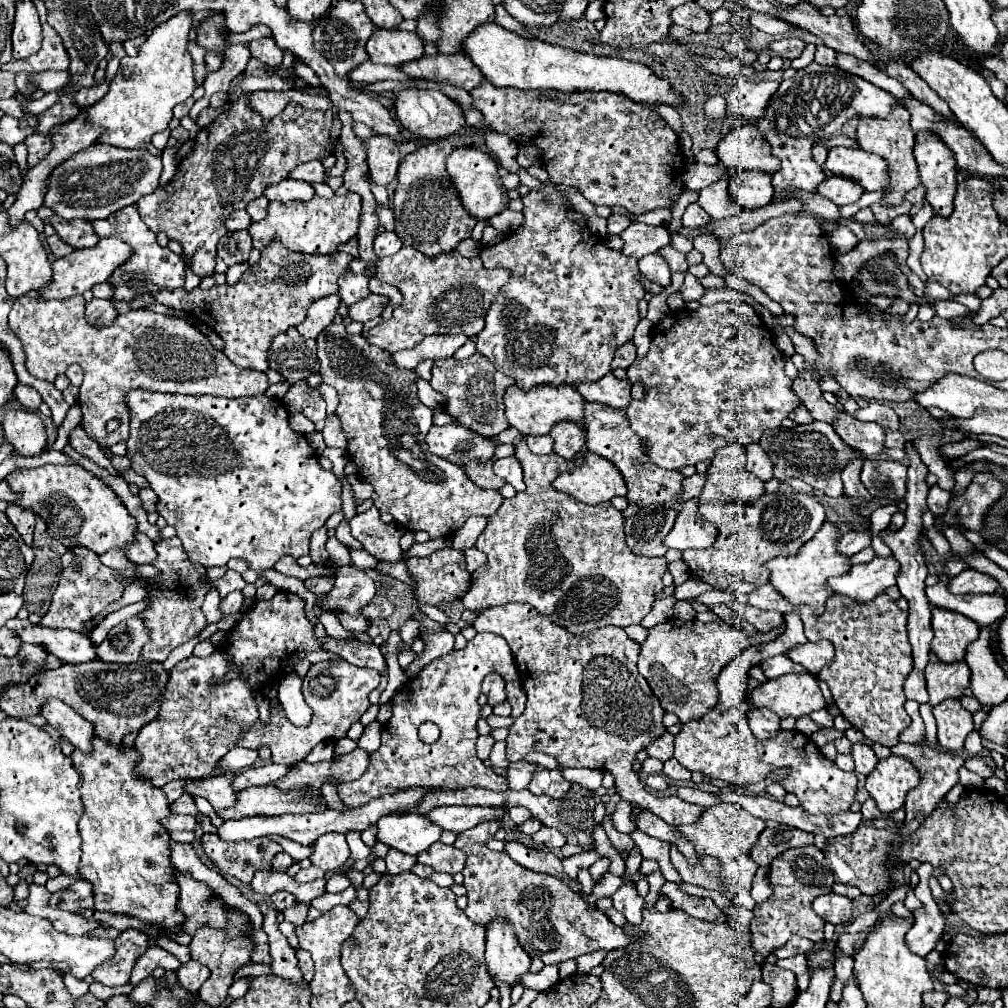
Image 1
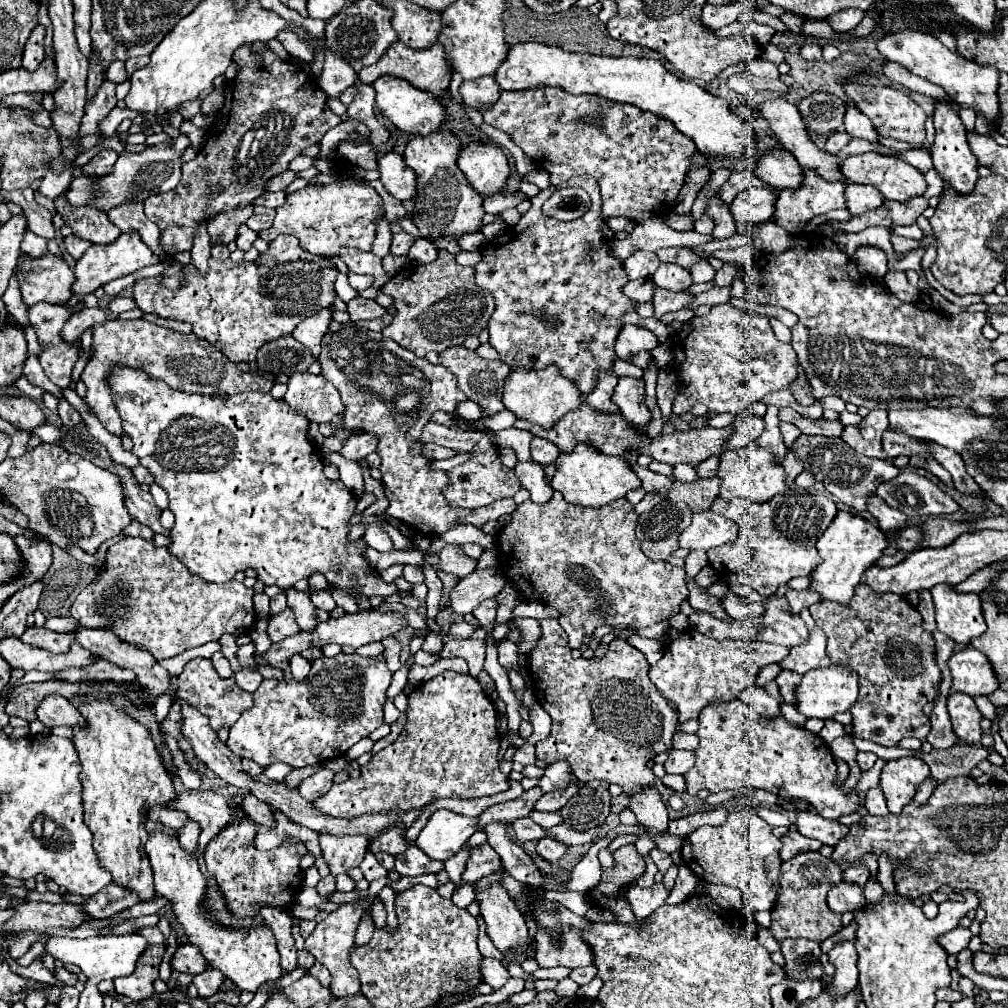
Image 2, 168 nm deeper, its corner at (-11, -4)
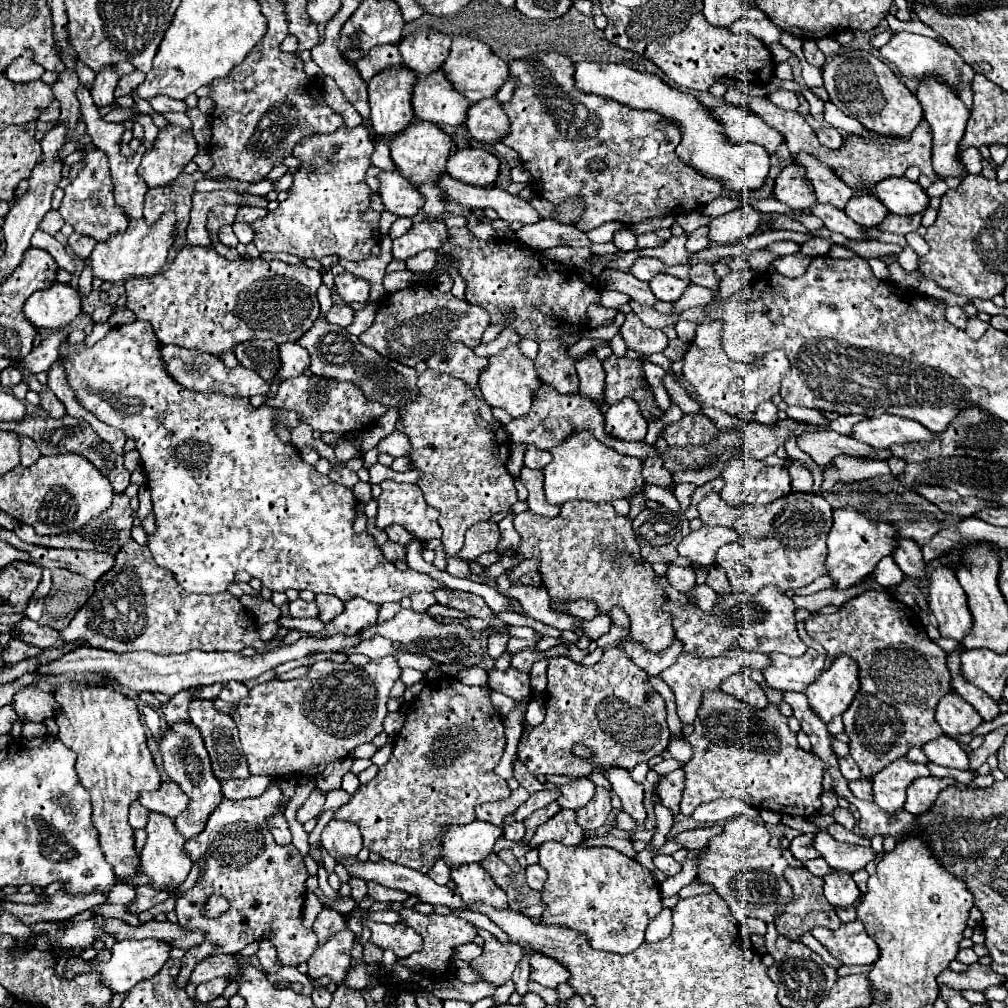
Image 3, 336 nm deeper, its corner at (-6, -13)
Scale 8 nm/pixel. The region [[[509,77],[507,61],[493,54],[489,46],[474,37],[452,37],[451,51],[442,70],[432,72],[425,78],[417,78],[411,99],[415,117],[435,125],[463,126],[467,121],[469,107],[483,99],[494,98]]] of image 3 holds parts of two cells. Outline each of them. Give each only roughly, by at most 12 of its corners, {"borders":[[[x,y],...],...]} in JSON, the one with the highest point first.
{"borders":[[[466,35],[442,70],[470,104],[494,98],[507,61]],[[443,70],[417,78],[415,117],[463,126],[472,105]]]}

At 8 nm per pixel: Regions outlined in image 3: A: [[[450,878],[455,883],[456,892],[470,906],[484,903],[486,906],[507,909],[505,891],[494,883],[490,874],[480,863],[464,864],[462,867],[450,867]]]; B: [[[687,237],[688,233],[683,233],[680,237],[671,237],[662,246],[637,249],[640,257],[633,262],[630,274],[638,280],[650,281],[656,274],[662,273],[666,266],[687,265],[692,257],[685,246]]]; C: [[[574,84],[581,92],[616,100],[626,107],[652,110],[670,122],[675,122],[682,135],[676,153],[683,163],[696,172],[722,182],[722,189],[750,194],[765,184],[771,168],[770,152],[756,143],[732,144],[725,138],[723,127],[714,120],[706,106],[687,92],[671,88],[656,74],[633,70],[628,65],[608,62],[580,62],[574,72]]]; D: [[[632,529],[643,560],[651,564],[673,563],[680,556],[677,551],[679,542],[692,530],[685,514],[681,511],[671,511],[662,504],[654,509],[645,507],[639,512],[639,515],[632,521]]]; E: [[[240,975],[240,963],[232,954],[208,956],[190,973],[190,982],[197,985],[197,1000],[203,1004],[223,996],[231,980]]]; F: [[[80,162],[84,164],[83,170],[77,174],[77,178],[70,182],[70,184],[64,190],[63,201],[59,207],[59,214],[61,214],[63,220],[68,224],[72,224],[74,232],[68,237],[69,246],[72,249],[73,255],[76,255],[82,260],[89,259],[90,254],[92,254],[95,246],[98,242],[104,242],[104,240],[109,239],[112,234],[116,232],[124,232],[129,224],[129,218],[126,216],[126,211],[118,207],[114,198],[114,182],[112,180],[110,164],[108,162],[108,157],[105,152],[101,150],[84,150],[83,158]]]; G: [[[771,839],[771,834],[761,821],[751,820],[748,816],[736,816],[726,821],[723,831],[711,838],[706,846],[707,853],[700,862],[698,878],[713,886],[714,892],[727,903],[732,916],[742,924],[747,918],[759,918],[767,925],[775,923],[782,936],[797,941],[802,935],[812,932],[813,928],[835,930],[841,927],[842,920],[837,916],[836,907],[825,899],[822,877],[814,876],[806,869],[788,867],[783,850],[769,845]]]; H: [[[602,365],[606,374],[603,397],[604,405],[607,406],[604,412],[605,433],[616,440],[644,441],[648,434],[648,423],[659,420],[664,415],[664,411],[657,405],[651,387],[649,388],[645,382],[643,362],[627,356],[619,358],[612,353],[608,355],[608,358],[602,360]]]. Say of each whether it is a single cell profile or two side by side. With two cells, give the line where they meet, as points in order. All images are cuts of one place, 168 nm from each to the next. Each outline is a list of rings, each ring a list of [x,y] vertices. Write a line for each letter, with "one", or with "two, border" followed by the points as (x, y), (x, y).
A: one
B: two, border (640, 257), (656, 257), (666, 265)
C: one
D: one
E: two, border (231, 979), (226, 976), (218, 976), (197, 985)
F: two, border (74, 232), (78, 231), (98, 241)
G: two, border (788, 867), (784, 870), (783, 875), (792, 890), (793, 899), (774, 922)
H: two, border (607, 406), (617, 403), (626, 396), (630, 397), (638, 405), (641, 415), (648, 422)

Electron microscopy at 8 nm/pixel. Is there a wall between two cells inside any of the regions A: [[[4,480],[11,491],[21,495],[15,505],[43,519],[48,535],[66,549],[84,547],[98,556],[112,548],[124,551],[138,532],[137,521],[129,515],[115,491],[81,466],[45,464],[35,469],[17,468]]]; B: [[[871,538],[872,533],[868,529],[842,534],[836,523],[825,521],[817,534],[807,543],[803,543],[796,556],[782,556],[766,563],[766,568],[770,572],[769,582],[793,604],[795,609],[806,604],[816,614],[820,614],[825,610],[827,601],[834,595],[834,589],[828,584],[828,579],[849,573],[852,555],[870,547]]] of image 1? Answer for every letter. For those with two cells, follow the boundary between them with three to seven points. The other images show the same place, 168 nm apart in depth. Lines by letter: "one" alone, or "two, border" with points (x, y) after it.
A: one
B: two, border (842, 534), (835, 545), (843, 555), (850, 557)

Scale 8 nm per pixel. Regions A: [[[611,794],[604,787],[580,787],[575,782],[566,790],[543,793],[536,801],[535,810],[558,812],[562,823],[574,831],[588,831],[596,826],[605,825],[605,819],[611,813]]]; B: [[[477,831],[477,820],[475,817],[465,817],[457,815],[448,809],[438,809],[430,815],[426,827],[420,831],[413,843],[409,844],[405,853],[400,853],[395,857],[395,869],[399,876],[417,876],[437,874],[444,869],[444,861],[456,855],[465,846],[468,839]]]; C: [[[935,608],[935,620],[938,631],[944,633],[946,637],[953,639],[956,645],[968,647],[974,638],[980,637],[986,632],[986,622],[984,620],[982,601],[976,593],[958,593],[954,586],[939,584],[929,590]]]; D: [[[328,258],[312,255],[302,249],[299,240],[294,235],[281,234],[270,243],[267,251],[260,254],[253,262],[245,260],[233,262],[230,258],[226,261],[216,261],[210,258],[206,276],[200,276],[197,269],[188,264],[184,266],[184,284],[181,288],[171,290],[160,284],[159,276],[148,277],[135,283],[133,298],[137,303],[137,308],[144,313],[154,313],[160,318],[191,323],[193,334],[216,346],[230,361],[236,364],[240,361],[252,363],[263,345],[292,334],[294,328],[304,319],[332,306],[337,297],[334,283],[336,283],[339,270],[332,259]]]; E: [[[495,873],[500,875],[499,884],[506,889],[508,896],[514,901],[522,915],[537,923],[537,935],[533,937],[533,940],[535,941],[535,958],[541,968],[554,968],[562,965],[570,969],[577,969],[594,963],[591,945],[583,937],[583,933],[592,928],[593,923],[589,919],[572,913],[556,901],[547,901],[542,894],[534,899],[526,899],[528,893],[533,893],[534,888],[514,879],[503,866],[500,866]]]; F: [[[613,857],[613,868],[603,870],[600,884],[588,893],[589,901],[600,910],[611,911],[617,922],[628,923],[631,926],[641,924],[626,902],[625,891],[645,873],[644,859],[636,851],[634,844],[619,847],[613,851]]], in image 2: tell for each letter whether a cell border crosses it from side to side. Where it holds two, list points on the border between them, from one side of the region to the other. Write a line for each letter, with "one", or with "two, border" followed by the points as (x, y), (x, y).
A: two, border (580, 787), (569, 799), (558, 811)
B: two, border (412, 843), (432, 858), (443, 862)
C: one
D: one
E: one
F: one

